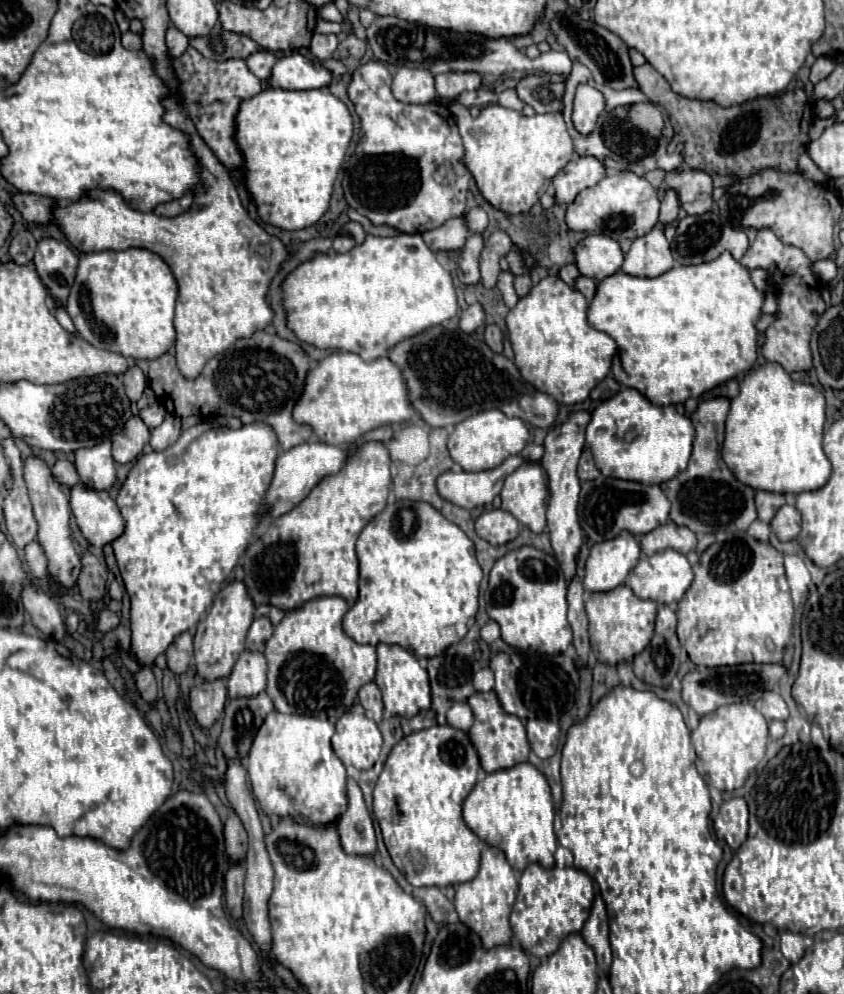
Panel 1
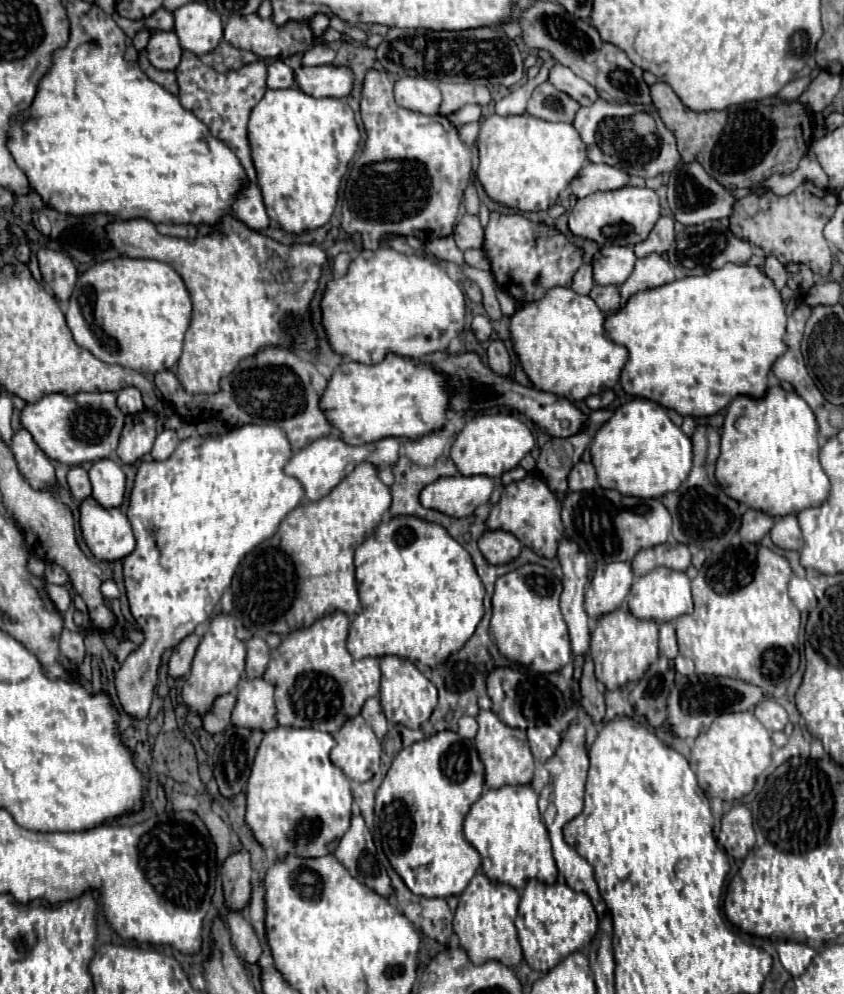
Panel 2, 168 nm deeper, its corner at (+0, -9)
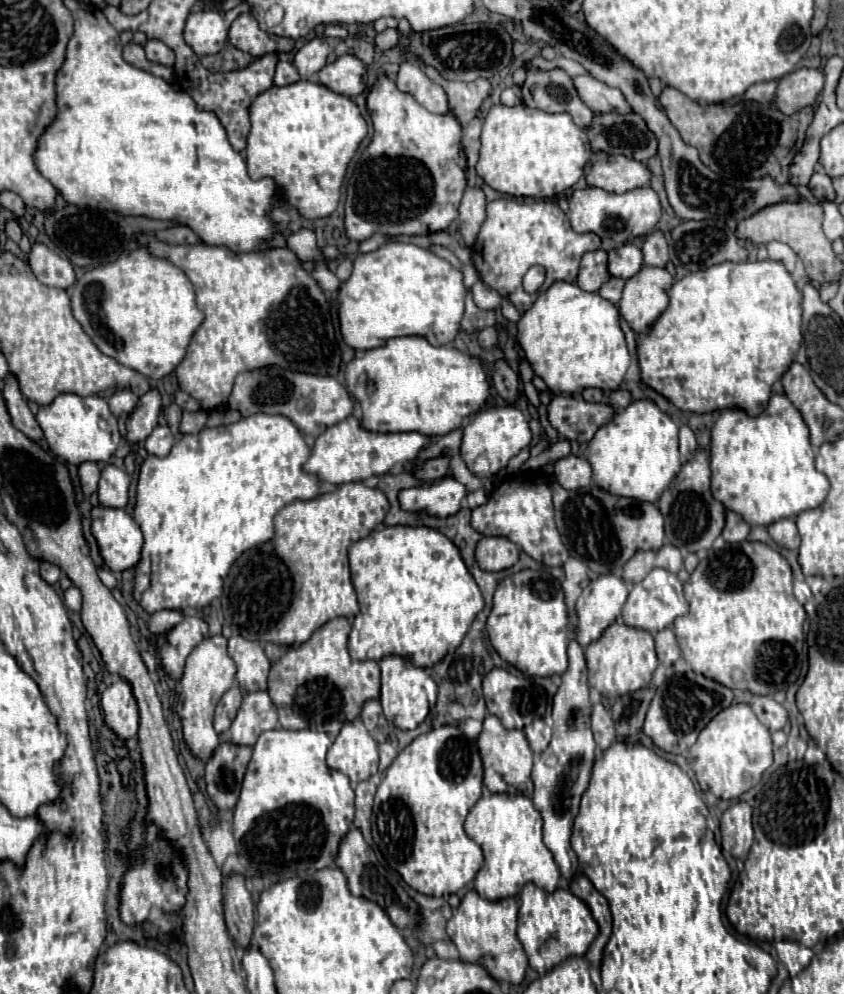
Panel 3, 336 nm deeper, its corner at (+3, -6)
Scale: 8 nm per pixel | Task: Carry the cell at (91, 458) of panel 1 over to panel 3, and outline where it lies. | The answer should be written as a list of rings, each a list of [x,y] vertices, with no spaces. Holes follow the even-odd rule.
[[[106,464],[98,482],[98,500],[102,506],[124,508],[128,504],[128,486],[130,478],[124,470],[114,464]]]

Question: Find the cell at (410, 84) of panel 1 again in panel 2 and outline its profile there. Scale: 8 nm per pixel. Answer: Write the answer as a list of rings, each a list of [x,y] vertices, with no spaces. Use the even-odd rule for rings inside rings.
[[[401,77],[395,83],[395,101],[425,115],[437,115],[441,105],[441,91],[425,77]]]

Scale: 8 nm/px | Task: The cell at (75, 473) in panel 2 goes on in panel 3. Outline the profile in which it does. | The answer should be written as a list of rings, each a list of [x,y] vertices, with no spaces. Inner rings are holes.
[[[84,462],[78,466],[78,480],[80,480],[82,494],[86,498],[90,498],[96,492],[98,478],[100,478],[100,468],[96,462]]]

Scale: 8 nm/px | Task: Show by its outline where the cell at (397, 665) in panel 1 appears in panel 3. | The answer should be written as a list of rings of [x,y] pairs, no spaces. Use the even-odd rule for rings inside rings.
[[[386,656],[380,660],[382,668],[382,694],[380,702],[384,708],[384,716],[388,722],[392,722],[396,728],[402,730],[414,730],[432,710],[436,704],[438,686],[436,682],[426,674],[426,670],[414,666],[410,660],[402,656]]]

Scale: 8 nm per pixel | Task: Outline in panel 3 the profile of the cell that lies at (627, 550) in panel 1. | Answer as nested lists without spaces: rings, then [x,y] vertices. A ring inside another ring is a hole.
[[[604,574],[594,578],[576,602],[578,636],[576,640],[586,648],[594,642],[606,626],[610,626],[622,612],[628,588],[620,576]]]

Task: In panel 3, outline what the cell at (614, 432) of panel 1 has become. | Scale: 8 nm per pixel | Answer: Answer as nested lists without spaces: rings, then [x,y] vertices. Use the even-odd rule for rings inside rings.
[[[634,400],[622,412],[604,424],[584,452],[590,458],[592,482],[610,494],[636,498],[642,502],[656,502],[660,494],[670,486],[682,458],[678,452],[678,426],[668,414],[664,414],[652,400]]]

